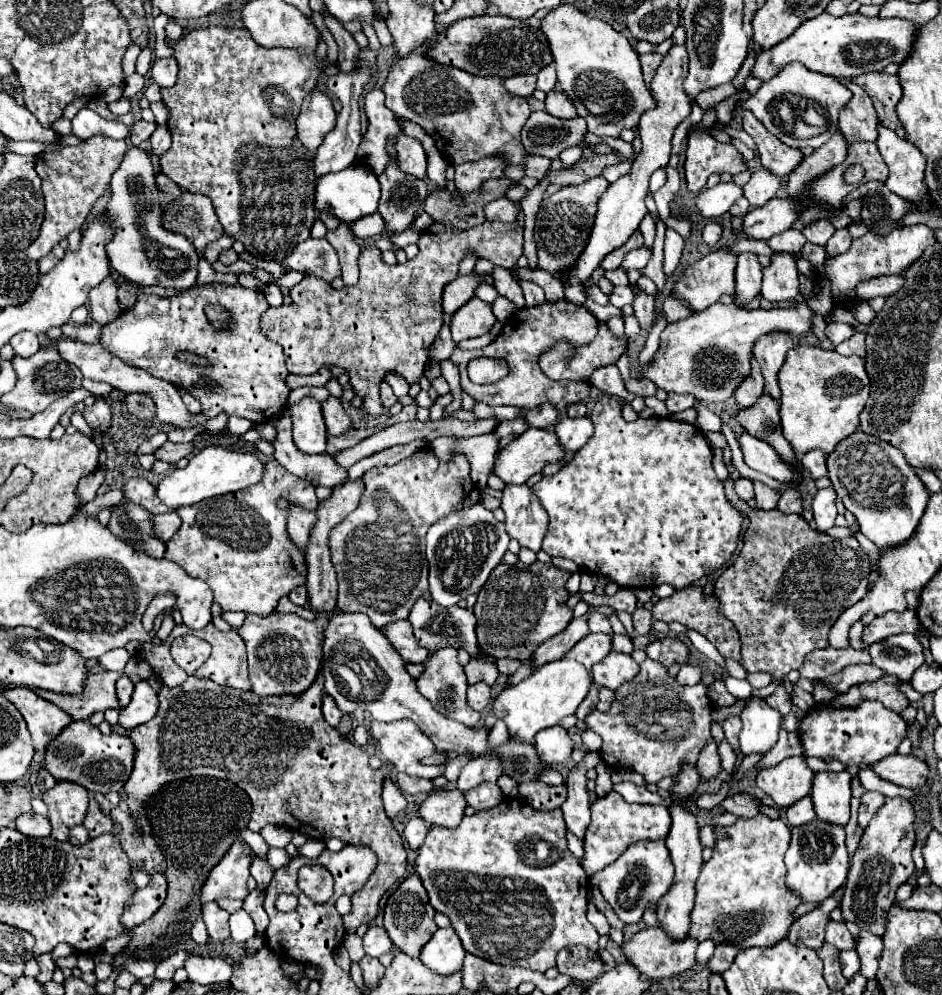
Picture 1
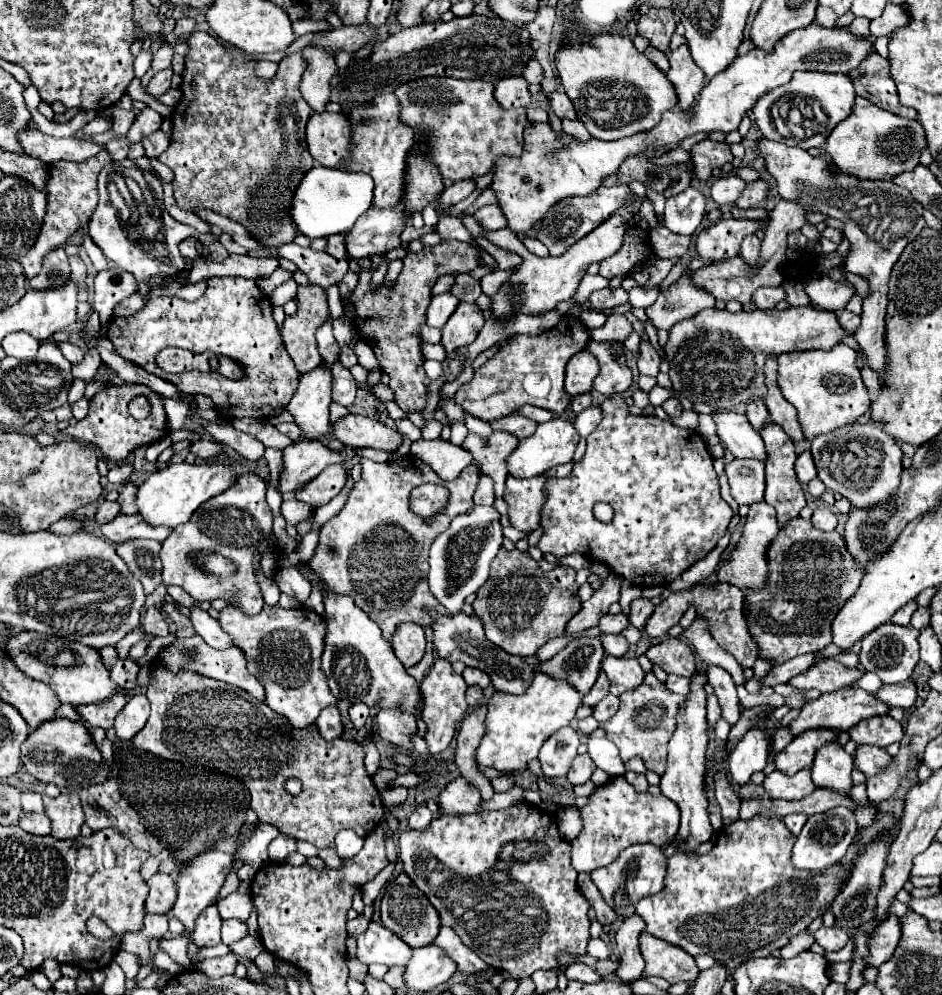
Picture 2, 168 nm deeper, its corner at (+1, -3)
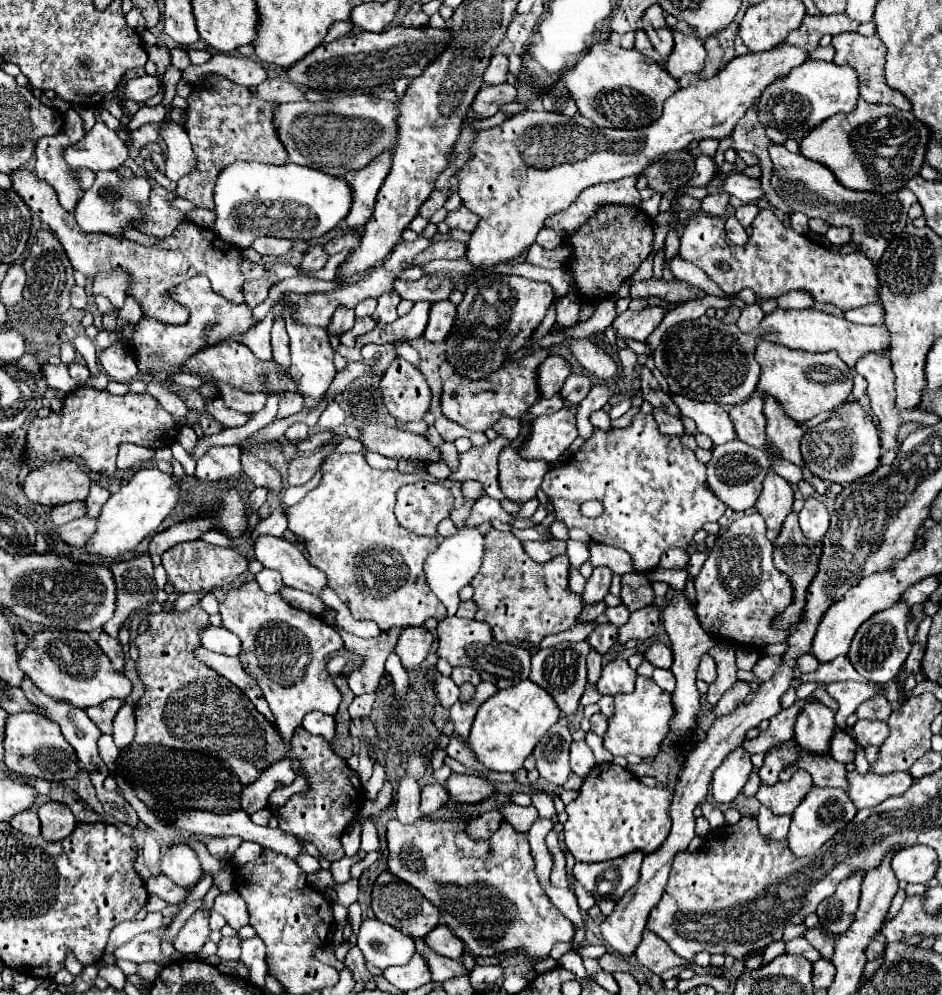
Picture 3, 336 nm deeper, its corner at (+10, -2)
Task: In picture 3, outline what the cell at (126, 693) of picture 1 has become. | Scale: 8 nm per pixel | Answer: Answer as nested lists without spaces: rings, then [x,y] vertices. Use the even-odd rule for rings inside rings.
[[[105,631],[99,633],[99,641],[97,641],[97,643],[99,643],[99,647],[105,651],[105,655],[111,659],[113,667],[115,667],[117,671],[121,671],[121,669],[123,669],[123,647],[121,647],[121,643],[119,643],[117,639],[105,635]]]

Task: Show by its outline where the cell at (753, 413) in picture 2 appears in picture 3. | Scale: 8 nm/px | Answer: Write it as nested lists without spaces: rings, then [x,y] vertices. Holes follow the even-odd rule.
[[[753,393],[753,399],[733,405],[729,409],[729,419],[735,427],[735,435],[739,441],[753,445],[761,451],[767,451],[767,435],[765,435],[765,415],[763,415],[763,397]]]

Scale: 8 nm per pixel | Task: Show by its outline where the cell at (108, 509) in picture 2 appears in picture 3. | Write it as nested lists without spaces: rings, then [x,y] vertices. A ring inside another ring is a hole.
[[[81,501],[65,503],[65,505],[59,505],[59,507],[51,509],[51,523],[53,525],[63,525],[63,523],[69,523],[73,519],[85,517],[85,513],[87,513],[85,503],[81,503]]]

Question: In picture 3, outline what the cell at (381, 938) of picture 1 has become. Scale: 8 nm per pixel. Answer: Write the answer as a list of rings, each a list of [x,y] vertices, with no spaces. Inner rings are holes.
[[[365,919],[359,929],[357,945],[365,959],[379,969],[391,965],[405,965],[415,953],[413,939],[399,929],[381,923],[379,919]]]

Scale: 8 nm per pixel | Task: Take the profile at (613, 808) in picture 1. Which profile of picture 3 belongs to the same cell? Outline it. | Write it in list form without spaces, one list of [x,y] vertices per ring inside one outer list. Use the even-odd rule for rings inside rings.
[[[599,763],[595,765],[589,775],[585,777],[579,797],[567,805],[567,821],[563,829],[565,845],[573,853],[577,861],[585,863],[597,863],[597,861],[609,861],[623,857],[633,851],[641,853],[653,853],[663,845],[663,841],[669,835],[671,829],[671,817],[669,817],[669,805],[671,805],[673,793],[665,787],[647,787],[643,785],[633,773],[629,773],[625,767],[619,767],[615,763]]]

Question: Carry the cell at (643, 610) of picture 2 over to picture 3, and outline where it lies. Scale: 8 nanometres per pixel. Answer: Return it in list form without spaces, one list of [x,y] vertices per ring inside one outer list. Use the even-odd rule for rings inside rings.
[[[627,573],[621,581],[621,599],[629,607],[629,611],[643,609],[653,603],[655,593],[651,581],[643,573]]]

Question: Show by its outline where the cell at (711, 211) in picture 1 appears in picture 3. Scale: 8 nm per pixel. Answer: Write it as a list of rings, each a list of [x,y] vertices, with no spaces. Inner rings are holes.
[[[731,173],[723,181],[723,189],[729,195],[735,195],[737,199],[741,199],[743,203],[755,203],[755,201],[765,197],[765,193],[761,189],[761,181],[753,179],[753,177],[747,177],[743,173]]]

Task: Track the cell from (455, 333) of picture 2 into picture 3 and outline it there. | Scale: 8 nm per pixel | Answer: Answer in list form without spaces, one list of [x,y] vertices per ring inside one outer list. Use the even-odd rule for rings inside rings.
[[[449,299],[431,303],[429,323],[425,327],[423,337],[427,341],[435,341],[435,343],[445,341],[445,337],[449,335],[449,329],[453,327],[453,319],[455,319],[455,305]]]

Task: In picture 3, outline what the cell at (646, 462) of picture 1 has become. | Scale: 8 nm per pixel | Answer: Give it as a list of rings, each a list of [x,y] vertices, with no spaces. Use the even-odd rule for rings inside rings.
[[[637,413],[625,429],[611,429],[609,433],[595,429],[595,433],[575,455],[545,475],[541,487],[545,495],[553,499],[557,519],[565,521],[567,527],[585,529],[593,541],[627,551],[633,557],[635,569],[639,573],[647,573],[659,565],[663,551],[671,547],[687,549],[697,529],[701,529],[707,521],[717,521],[725,513],[727,507],[707,489],[705,483],[705,465],[697,461],[695,453],[685,449],[679,437],[661,435],[653,415]],[[589,499],[603,503],[603,513],[597,519],[587,519],[579,511],[579,505]]]

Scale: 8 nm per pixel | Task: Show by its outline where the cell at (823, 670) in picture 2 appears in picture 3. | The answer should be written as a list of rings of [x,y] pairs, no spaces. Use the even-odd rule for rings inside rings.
[[[761,657],[753,667],[753,675],[759,681],[769,681],[771,675],[779,669],[779,663],[781,663],[779,657]]]

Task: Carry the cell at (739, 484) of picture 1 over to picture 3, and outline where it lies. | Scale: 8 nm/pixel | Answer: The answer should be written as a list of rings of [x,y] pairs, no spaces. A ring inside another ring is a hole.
[[[729,441],[721,447],[713,447],[713,457],[707,463],[707,481],[711,491],[731,509],[731,511],[747,511],[749,507],[755,505],[759,491],[761,491],[761,483],[767,475],[767,471],[776,471],[779,476],[785,479],[791,485],[797,485],[803,479],[803,471],[785,461],[785,459],[777,459],[771,457],[769,453],[763,453],[751,445],[745,445],[741,441]]]

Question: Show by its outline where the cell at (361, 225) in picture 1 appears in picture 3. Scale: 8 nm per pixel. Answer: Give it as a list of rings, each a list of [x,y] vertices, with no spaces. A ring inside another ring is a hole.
[[[315,245],[303,255],[303,261],[299,265],[295,265],[295,269],[299,269],[299,271],[319,271],[319,269],[323,269],[325,263],[327,263],[327,255],[325,255],[323,247]]]

